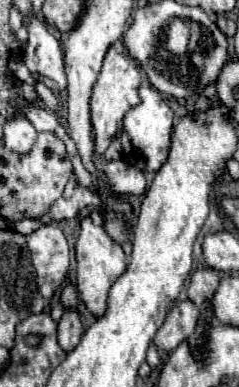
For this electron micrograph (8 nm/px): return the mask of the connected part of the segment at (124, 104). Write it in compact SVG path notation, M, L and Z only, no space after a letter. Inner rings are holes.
M110 47L102 65L102 71L98 75L98 81L92 89L90 97L90 119L92 119L92 133L94 133L94 151L96 155L102 155L110 141L120 135L122 131L122 119L130 107L140 103L138 97L140 87L140 71L138 67L116 47Z

